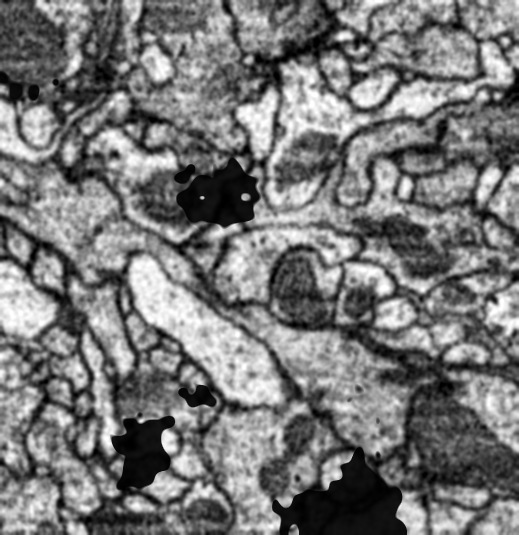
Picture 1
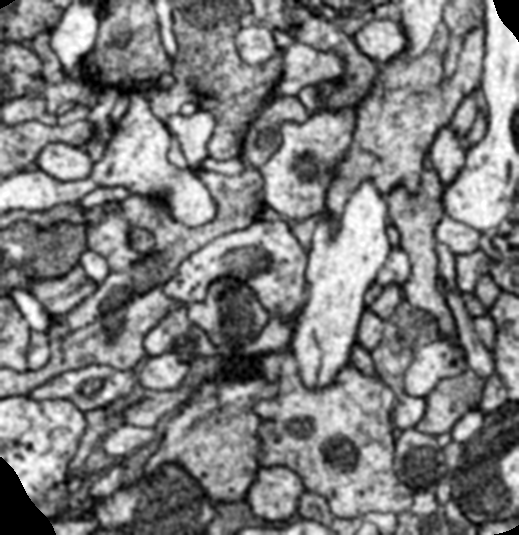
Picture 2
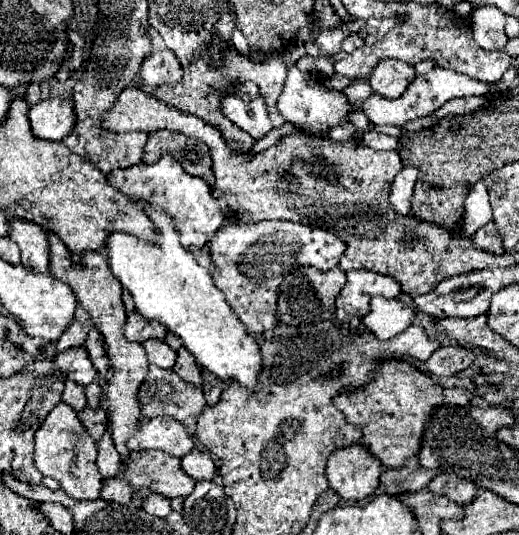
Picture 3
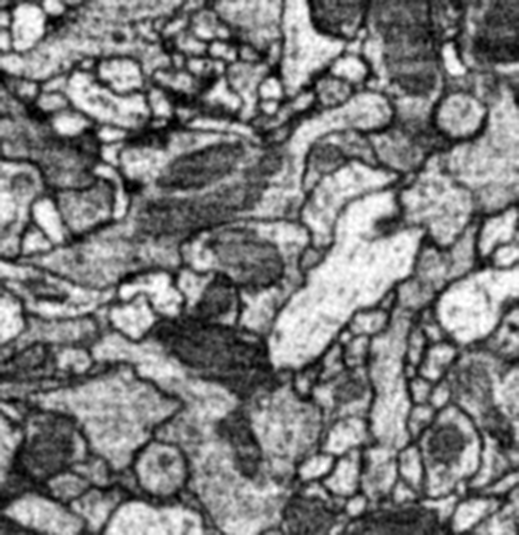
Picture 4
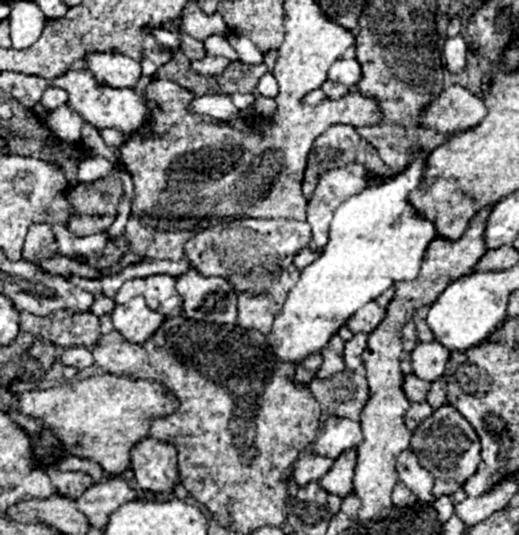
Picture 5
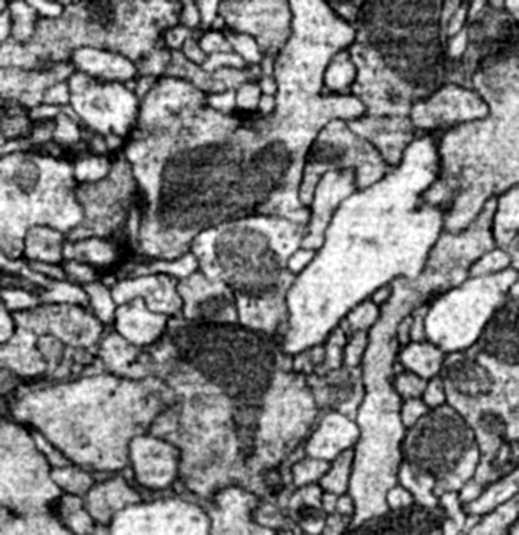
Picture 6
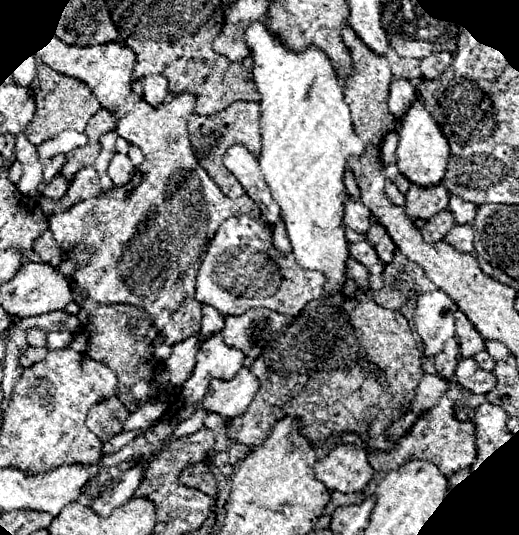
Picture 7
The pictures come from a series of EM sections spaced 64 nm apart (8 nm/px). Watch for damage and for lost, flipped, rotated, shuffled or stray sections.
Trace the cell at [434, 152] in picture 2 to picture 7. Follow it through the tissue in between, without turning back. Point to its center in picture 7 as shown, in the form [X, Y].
[365, 21]

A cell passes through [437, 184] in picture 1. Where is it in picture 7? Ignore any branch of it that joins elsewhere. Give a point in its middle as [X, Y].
[122, 337]

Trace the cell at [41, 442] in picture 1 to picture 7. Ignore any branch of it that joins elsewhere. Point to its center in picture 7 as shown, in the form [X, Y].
[513, 237]

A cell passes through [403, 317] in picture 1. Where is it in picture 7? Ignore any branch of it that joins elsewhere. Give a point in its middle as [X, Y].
[229, 398]

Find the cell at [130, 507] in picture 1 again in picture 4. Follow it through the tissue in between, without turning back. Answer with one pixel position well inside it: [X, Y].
[356, 507]

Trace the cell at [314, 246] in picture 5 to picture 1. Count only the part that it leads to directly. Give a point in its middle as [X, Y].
[159, 196]

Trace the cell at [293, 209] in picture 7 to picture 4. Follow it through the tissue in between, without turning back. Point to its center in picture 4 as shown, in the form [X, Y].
[364, 265]

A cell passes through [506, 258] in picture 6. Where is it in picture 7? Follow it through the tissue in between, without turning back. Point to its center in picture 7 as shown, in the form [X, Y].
[402, 94]

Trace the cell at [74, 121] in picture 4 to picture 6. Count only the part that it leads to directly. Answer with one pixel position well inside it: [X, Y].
[67, 133]

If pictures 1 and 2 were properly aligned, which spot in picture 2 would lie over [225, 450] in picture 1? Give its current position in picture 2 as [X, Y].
[374, 413]

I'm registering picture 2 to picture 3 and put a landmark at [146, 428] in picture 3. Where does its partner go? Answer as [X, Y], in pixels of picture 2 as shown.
[434, 357]

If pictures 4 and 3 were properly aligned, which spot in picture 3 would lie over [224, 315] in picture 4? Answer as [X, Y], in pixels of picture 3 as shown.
[294, 315]

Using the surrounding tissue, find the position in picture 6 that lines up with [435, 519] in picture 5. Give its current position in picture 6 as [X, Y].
[435, 519]

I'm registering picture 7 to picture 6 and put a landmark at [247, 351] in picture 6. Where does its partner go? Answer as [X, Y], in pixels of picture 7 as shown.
[317, 329]

